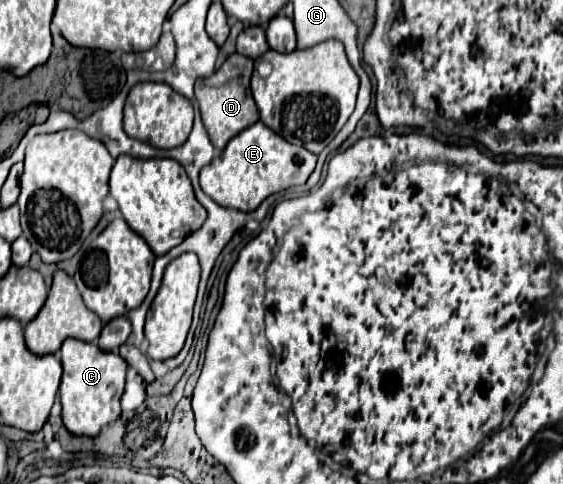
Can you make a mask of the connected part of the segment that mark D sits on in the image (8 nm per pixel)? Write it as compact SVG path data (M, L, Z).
M230 54L226 62L216 70L212 76L198 80L196 84L196 100L200 104L202 122L206 124L206 130L210 134L212 144L218 152L226 148L226 144L244 128L252 126L260 120L252 92L250 92L250 78L254 72L254 60L242 56L242 54Z

